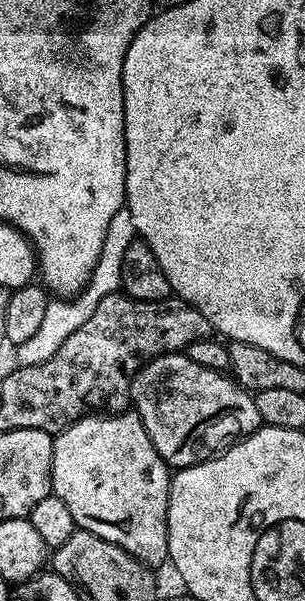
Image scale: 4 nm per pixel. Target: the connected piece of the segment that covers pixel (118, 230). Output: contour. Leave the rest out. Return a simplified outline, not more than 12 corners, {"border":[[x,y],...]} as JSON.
{"border":[[119,211],[86,289],[52,298],[37,334],[18,344],[20,367],[52,359],[107,295],[136,237]]}

